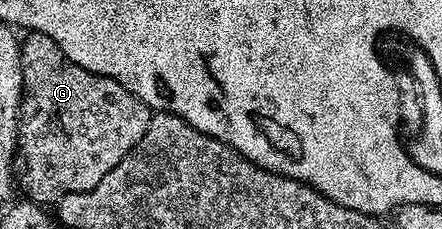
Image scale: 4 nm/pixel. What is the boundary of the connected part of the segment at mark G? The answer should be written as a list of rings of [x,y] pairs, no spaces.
[[[29,32],[21,40],[21,65],[23,66],[23,90],[21,114],[17,117],[17,158],[19,184],[25,187],[30,201],[42,206],[56,205],[67,194],[89,192],[137,145],[139,138],[147,134],[151,109],[131,90],[117,80],[83,70],[73,64],[59,46],[47,34]]]

